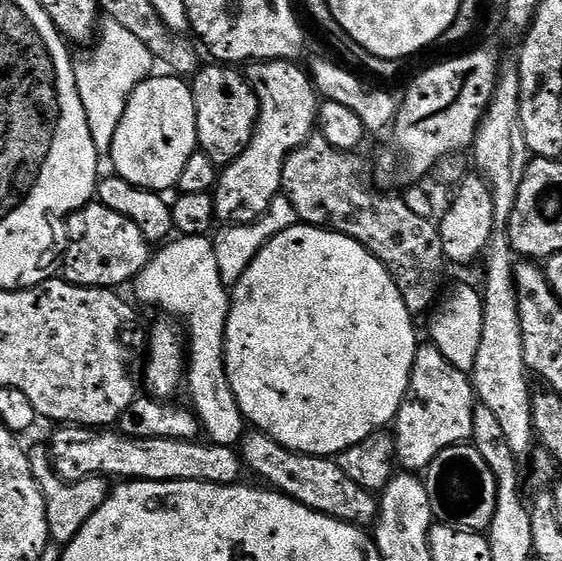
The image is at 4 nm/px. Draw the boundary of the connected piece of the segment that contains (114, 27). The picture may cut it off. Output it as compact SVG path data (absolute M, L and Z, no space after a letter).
M105 17L99 23L100 39L96 47L85 58L75 59L72 71L76 77L78 96L82 96L82 108L86 108L86 124L90 128L90 136L94 136L96 150L101 156L112 153L114 132L118 132L118 124L122 120L122 112L126 112L126 104L138 88L153 73L154 59L151 52L130 32L122 28L112 18Z

